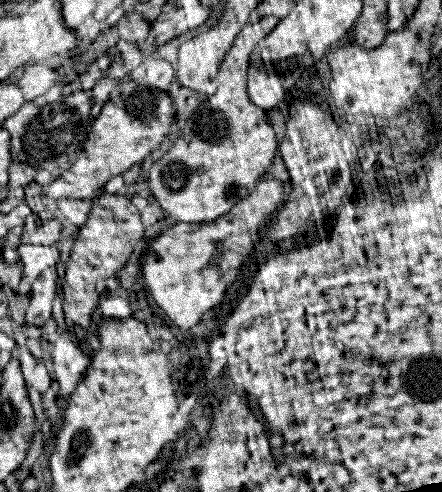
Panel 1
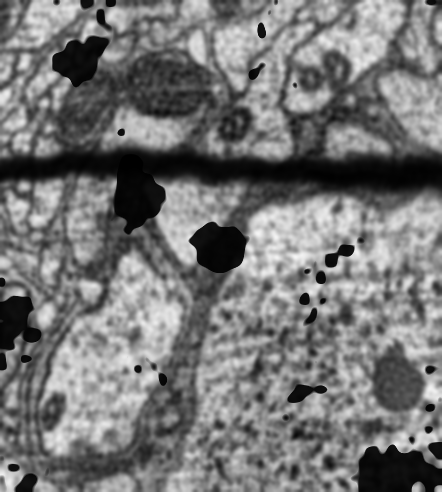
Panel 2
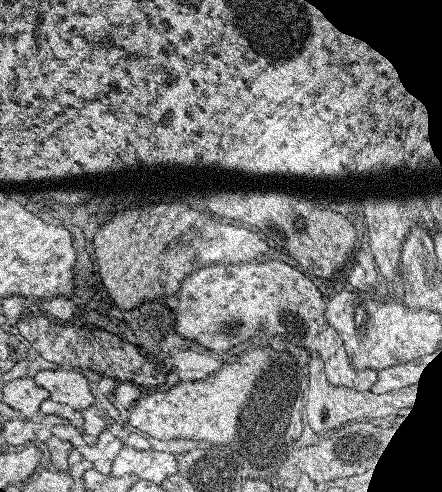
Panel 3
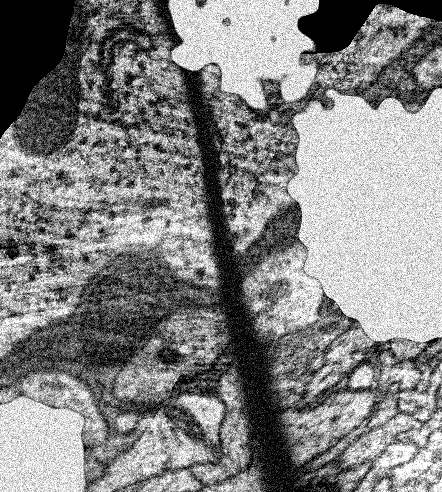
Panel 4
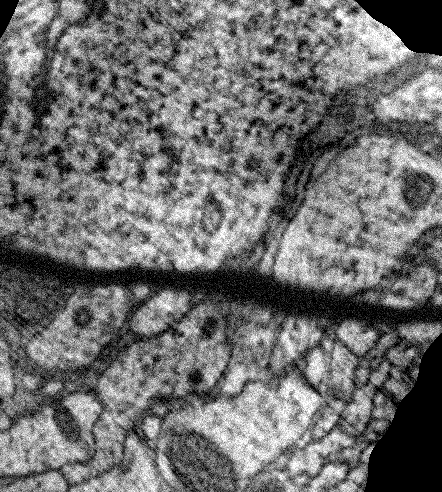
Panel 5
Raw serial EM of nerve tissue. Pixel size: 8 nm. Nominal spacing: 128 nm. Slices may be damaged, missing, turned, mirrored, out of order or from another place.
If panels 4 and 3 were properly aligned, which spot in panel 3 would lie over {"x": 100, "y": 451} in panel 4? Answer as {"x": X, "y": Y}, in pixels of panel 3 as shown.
{"x": 397, "y": 291}

